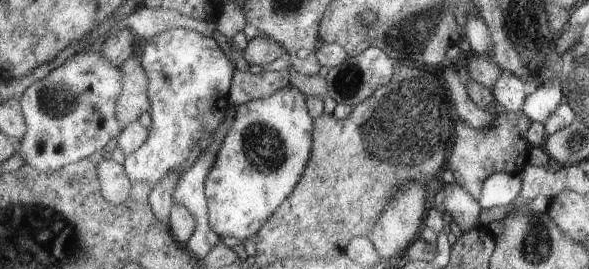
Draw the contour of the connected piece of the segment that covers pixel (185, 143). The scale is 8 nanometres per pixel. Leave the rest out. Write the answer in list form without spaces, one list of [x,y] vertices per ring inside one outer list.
[[[186,28],[171,29],[146,40],[141,60],[149,73],[152,122],[146,143],[138,151],[126,157],[124,164],[126,173],[134,184],[147,182],[153,188],[170,171],[181,170],[180,179],[186,170],[194,167],[213,144],[214,136],[224,125],[227,111],[232,106],[230,92],[237,69],[226,57],[226,53],[220,49],[216,39]]]

